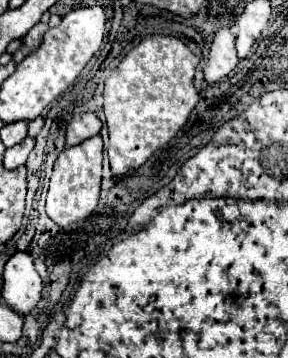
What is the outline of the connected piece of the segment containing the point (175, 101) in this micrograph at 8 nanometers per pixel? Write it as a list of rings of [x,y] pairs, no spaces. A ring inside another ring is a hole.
[[[156,33],[142,39],[104,81],[104,115],[110,135],[108,157],[114,175],[124,175],[144,165],[186,123],[200,99],[192,83],[196,65],[198,57],[180,39]]]

